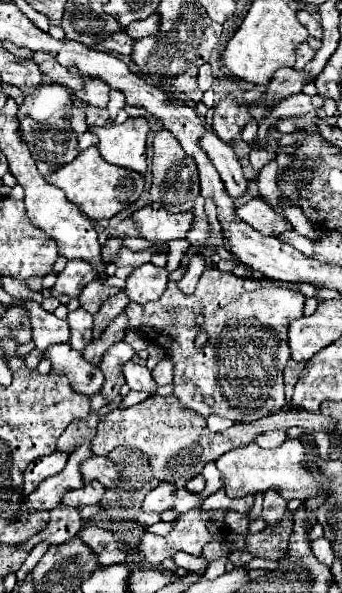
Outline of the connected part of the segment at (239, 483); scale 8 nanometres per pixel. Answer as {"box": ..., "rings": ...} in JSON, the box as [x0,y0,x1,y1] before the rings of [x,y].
{"box":[215,439,319,501],"rings":[[[287,439],[277,449],[261,449],[257,443],[249,443],[245,447],[237,447],[221,455],[215,465],[223,475],[223,489],[227,497],[243,497],[265,493],[269,489],[277,491],[283,499],[299,499],[307,501],[319,493],[319,483],[313,479],[311,469],[307,467],[307,457],[311,455],[311,445],[299,439]]]}

